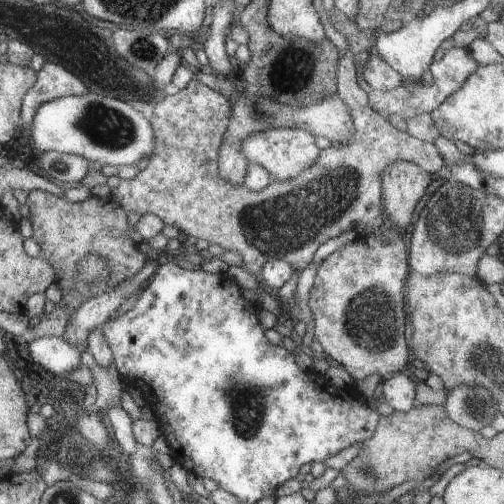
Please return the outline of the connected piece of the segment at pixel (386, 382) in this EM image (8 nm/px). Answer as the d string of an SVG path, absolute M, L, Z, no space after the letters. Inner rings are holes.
M408 371L396 373L383 380L381 394L394 411L408 412L417 404L416 385Z

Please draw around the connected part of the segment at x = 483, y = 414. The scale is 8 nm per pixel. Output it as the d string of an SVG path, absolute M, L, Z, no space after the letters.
M461 384L447 390L443 404L448 416L461 427L478 432L500 413L493 393L480 385Z

